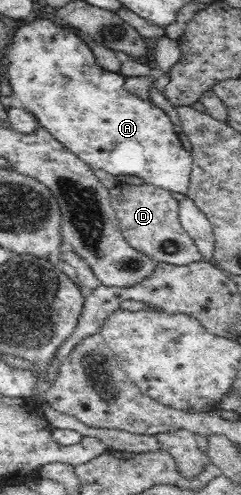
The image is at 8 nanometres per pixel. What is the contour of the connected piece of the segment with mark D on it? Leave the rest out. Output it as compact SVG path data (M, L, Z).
M119 183L110 189L110 200L122 235L130 246L157 263L188 265L205 261L178 216L178 202L169 190L143 183Z

